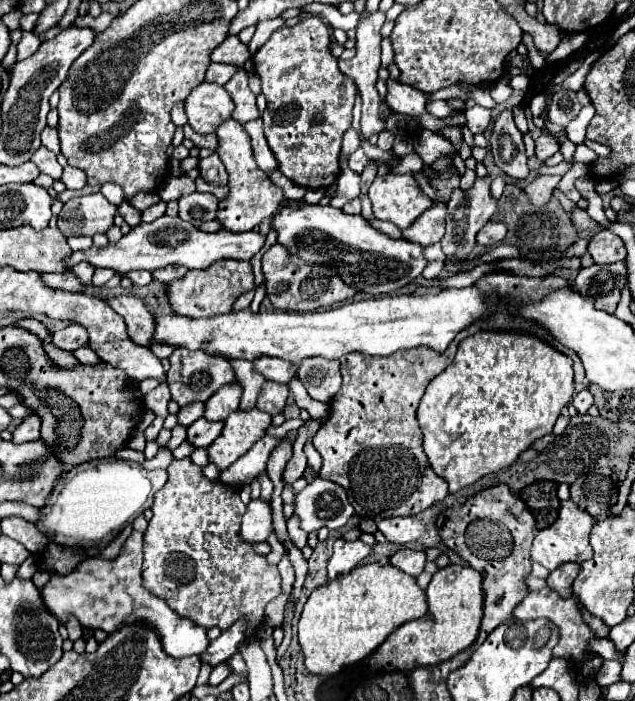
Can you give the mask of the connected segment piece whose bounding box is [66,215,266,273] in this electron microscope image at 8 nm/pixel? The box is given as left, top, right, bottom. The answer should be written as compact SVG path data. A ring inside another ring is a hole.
M160 217L152 223L142 223L138 227L132 227L128 235L124 235L118 243L108 243L104 249L90 247L88 251L74 251L68 259L66 265L74 267L80 261L88 261L94 267L108 267L120 273L136 271L136 269L146 269L146 271L156 271L166 265L184 265L188 269L206 269L216 261L222 259L238 259L238 261L248 261L252 255L260 251L264 245L266 237L256 233L256 231L244 231L244 233L232 233L226 229L206 233L194 225L188 225L188 221L182 221L180 217Z

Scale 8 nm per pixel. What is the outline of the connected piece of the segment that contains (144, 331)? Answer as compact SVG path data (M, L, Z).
M118 295L110 297L108 305L124 317L128 327L128 337L138 343L150 347L152 341L152 329L154 329L154 317L148 313L144 303L134 295Z

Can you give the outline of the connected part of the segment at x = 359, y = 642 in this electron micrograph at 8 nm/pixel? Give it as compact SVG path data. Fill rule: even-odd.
M358 565L348 575L328 581L320 589L314 589L304 605L298 621L298 641L304 653L304 665L314 675L332 675L344 665L352 665L370 655L396 627L410 619L418 619L428 611L426 593L416 585L416 579L402 573L392 565Z

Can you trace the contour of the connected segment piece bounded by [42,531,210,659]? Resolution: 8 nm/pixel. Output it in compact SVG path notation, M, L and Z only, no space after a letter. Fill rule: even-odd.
M132 531L116 559L104 561L98 557L88 557L70 575L52 577L50 583L42 587L42 597L50 613L54 613L60 623L66 623L66 617L74 615L82 627L104 629L106 633L112 633L124 623L142 619L158 631L164 643L164 651L176 659L200 655L210 645L210 639L206 631L200 629L200 625L182 619L162 599L150 595L142 587L142 533L138 531Z

